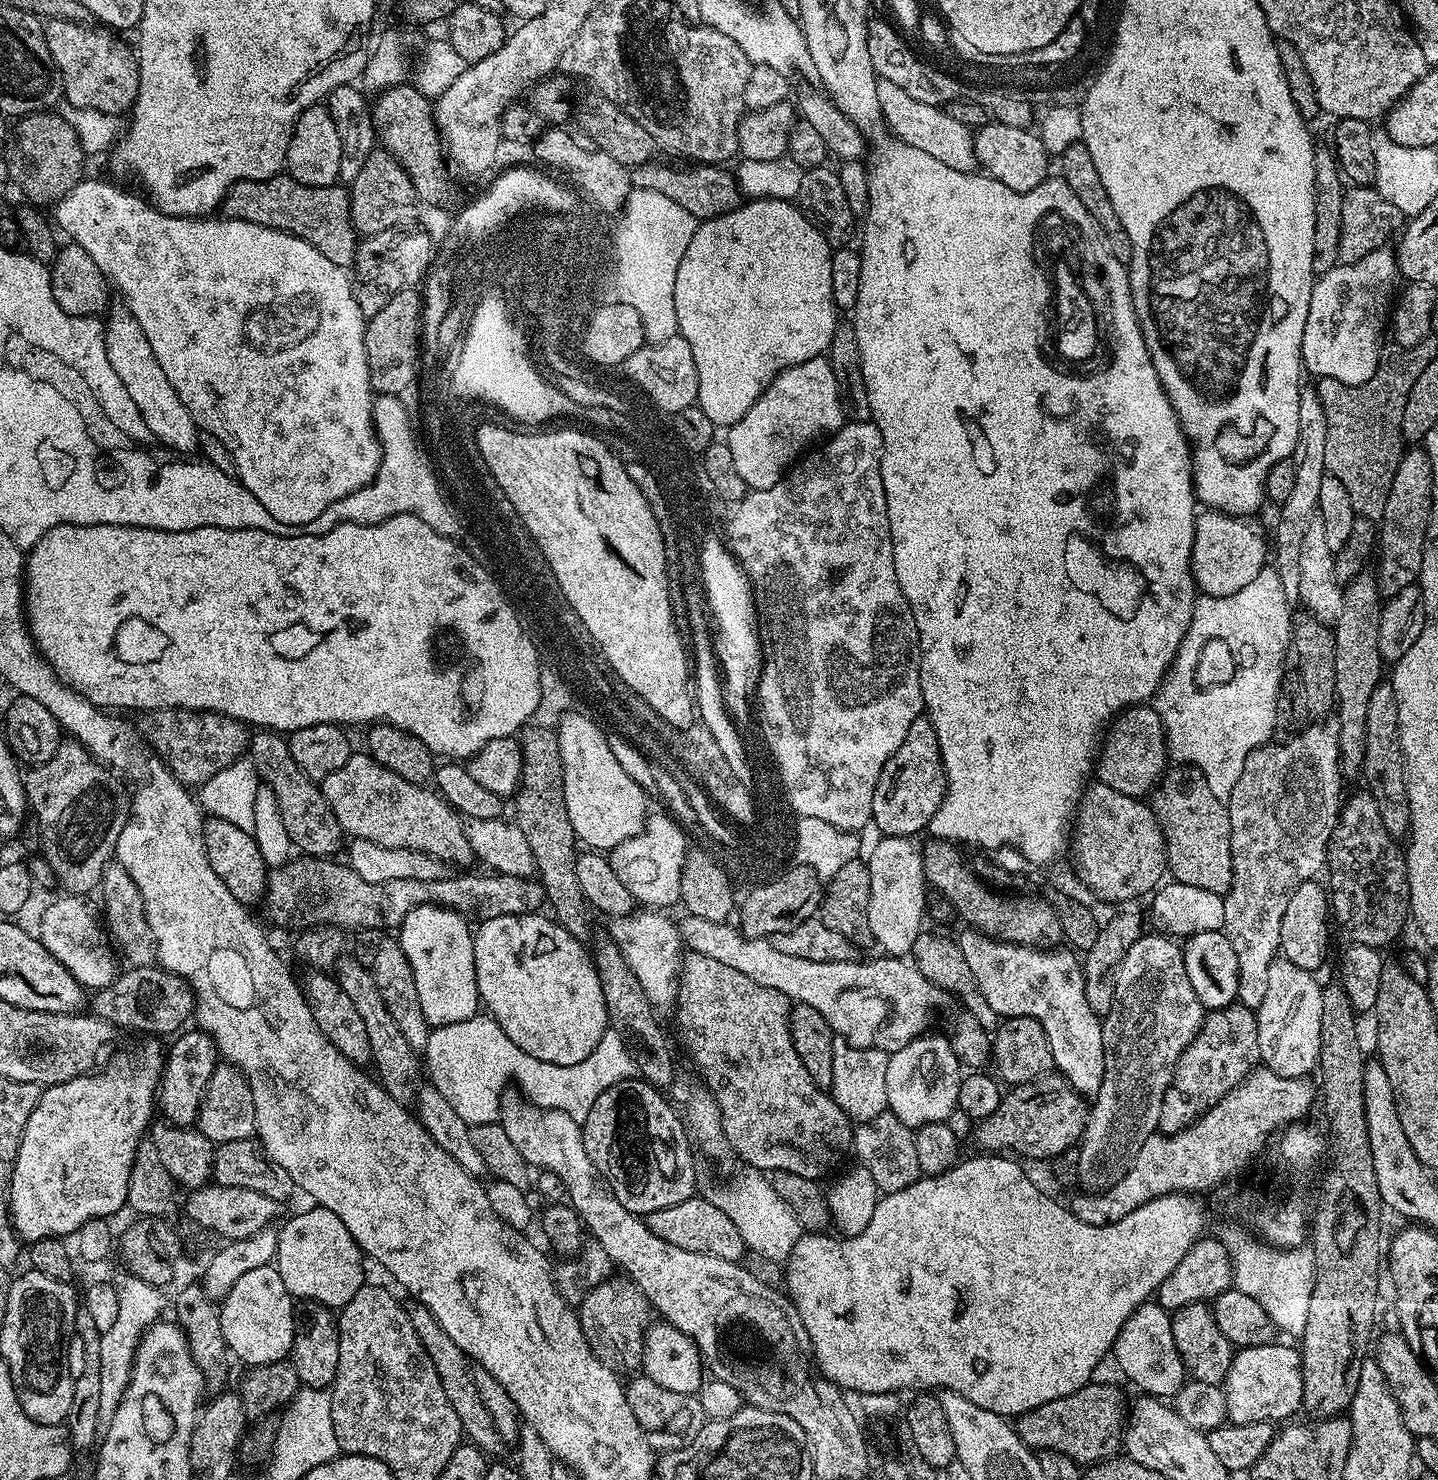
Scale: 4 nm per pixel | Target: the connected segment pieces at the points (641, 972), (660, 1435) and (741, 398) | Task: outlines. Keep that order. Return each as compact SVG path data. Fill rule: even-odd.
M634 910L629 916L617 916L611 921L610 938L622 950L626 966L634 970L646 998L653 1008L671 1009L680 994L680 969L682 967L682 941L677 921L660 910Z
M646 1374L633 1375L629 1380L632 1381L627 1381L626 1391L630 1410L634 1410L634 1418L638 1418L640 1429L653 1450L679 1450L694 1442L706 1423L699 1395L668 1390L658 1386Z
M749 199L733 212L697 223L694 238L690 238L690 246L686 246L686 254L682 254L682 262L678 265L678 278L674 278L674 310L680 327L678 335L686 342L690 342L690 351L694 354L694 366L698 370L697 402L712 424L717 426L737 424L742 414L746 414L746 410L754 406L756 399L768 389L768 383L778 373L827 353L838 323L836 317L838 309L830 290L830 258L833 251L833 245L829 244L827 238L804 217L803 212L791 200Z

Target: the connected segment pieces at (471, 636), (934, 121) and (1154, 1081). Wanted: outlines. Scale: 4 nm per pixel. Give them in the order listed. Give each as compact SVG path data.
M400 516L400 520L383 520L377 524L343 524L321 536L303 534L304 536L279 536L266 530L257 528L219 528L218 526L202 526L198 530L189 532L163 532L153 528L131 528L130 526L78 526L77 524L63 524L45 535L30 549L26 556L26 615L28 629L32 632L32 639L36 647L48 660L48 664L60 675L68 687L78 694L85 696L89 702L105 710L120 710L116 708L137 708L140 714L161 712L164 708L184 708L188 712L219 712L221 716L229 716L245 726L253 726L260 730L271 730L281 734L291 734L302 730L306 726L319 724L393 724L395 728L406 730L414 738L418 738L429 750L440 758L447 758L452 762L464 762L476 755L478 750L486 746L494 738L516 736L527 725L533 709L536 709L536 655L538 651L528 637L528 629L514 618L512 611L502 599L492 581L484 575L484 571L475 560L468 560L464 552L460 552L460 543L450 537L443 537L438 530L430 530L422 520L408 520L408 516Z
M877 79L876 89L878 106L882 106L884 115L883 123L887 131L897 140L915 146L925 154L931 154L933 158L938 158L938 162L950 166L950 170L977 171L976 151L972 141L973 129L967 128L962 122L957 122L955 118L950 118L950 114L943 107L935 108L935 103L918 102L910 98L910 94L906 94L906 90L899 86L894 86L894 82Z
M1141 935L1140 939L1134 942L1134 946L1130 946L1130 950L1126 950L1122 962L1116 968L1114 1002L1110 1006L1107 1016L1103 1017L1102 1020L1104 1025L1104 1073L1102 1074L1102 1086L1098 1090L1096 1097L1091 1101L1088 1125L1084 1128L1084 1134L1081 1136L1078 1145L1080 1150L1080 1157L1078 1158L1080 1178L1078 1184L1084 1190L1103 1190L1118 1183L1126 1174L1126 1170L1130 1170L1130 1166L1134 1162L1138 1150L1142 1150L1142 1142L1146 1142L1146 1138L1153 1136L1157 1129L1159 1129L1162 1098L1166 1094L1166 1090L1172 1086L1172 1075L1176 1069L1178 1058L1182 1054L1182 1050L1186 1050L1186 1046L1192 1044L1192 1039L1198 1034L1198 1030L1202 1026L1206 1015L1206 1009L1202 1006L1202 1002L1198 1002L1198 994L1194 994L1194 986L1190 986L1190 978L1186 978L1186 962L1184 961L1183 947L1175 939L1169 938L1167 935L1156 935L1160 936Z

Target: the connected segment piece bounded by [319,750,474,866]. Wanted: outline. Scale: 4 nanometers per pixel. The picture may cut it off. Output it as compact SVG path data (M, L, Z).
M353 751L346 766L342 766L342 770L334 770L334 774L326 774L326 778L319 781L319 785L320 793L326 798L330 810L334 810L334 816L338 818L338 822L349 837L374 842L387 848L405 848L430 854L449 866L473 863L472 847L466 838L465 821L460 813L444 801L439 791L398 778L398 774L383 768L373 756L368 755L367 751Z

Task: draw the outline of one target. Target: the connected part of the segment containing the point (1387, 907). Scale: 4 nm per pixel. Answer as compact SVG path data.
M1361 790L1356 792L1352 797L1343 801L1340 815L1336 822L1336 829L1332 832L1332 841L1328 844L1328 858L1326 861L1327 875L1332 875L1332 884L1330 883L1330 912L1334 917L1334 924L1344 931L1345 941L1348 944L1361 944L1362 946L1370 946L1381 950L1387 949L1386 946L1399 934L1404 928L1404 923L1409 923L1410 909L1408 907L1408 862L1406 852L1403 847L1398 845L1397 837L1390 834L1390 830L1386 830L1385 824L1382 822L1382 814L1378 814L1378 802L1372 797L1371 792Z

